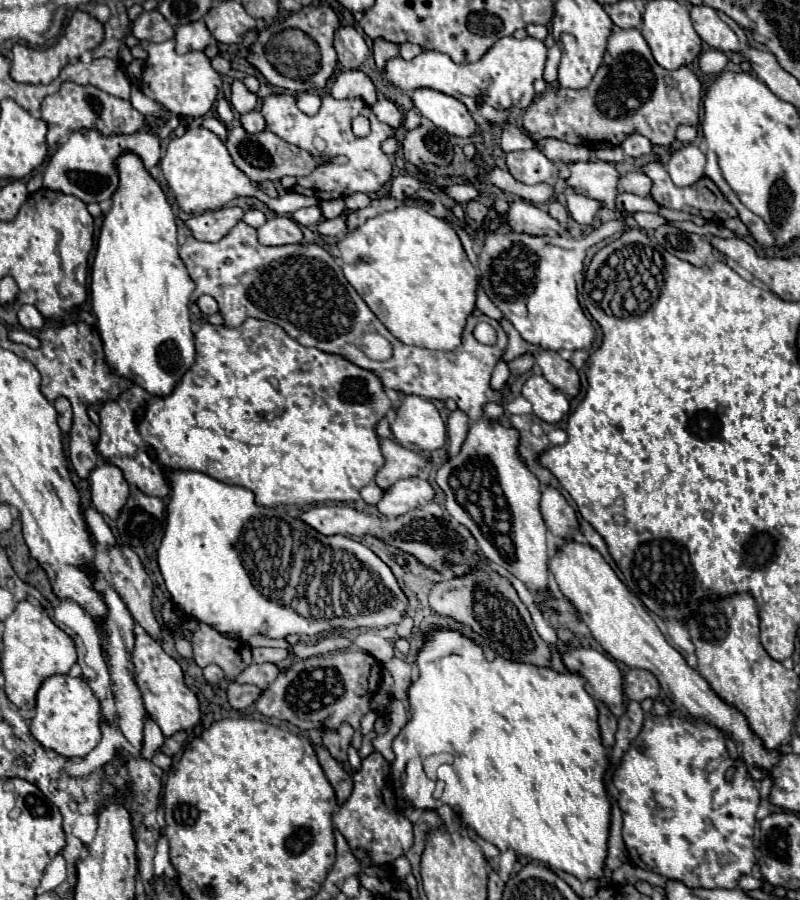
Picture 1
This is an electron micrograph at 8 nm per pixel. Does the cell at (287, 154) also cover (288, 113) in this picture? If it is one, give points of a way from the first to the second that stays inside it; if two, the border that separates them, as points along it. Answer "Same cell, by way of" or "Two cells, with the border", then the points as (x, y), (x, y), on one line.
Two cells, with the border (266, 128), (277, 135), (277, 137), (281, 137), (283, 141), (303, 148), (311, 155), (323, 156), (328, 160)

